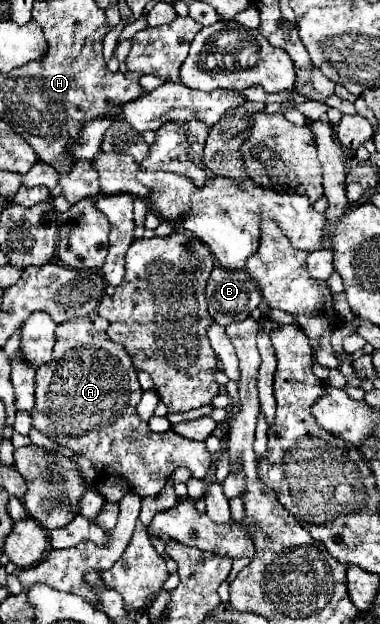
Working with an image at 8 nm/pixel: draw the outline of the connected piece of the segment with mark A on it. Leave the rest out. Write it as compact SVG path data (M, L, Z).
M72 317L66 323L56 327L56 345L54 359L48 365L42 365L36 371L36 407L32 411L32 425L46 433L52 441L62 447L70 447L76 455L88 457L98 475L102 477L124 477L134 493L140 497L158 495L166 485L166 479L174 469L186 467L192 471L192 477L204 479L210 465L212 455L208 453L204 443L184 439L172 431L168 433L152 433L148 423L136 415L136 405L140 403L142 389L138 383L138 375L132 369L132 361L126 349L106 335L106 331L96 331L90 317Z

